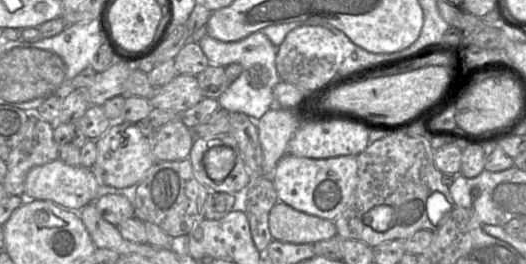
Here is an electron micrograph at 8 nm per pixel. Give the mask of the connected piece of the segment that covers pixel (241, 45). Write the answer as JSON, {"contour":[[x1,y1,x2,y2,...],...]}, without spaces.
{"contour":[[256,31,234,42,222,42,205,35,198,43,207,56,209,65,226,67,232,63,239,63,243,68,238,78,219,96,220,108,230,113,246,114,256,122,270,108,275,107,274,87,281,81,276,69,277,47,262,31]]}

